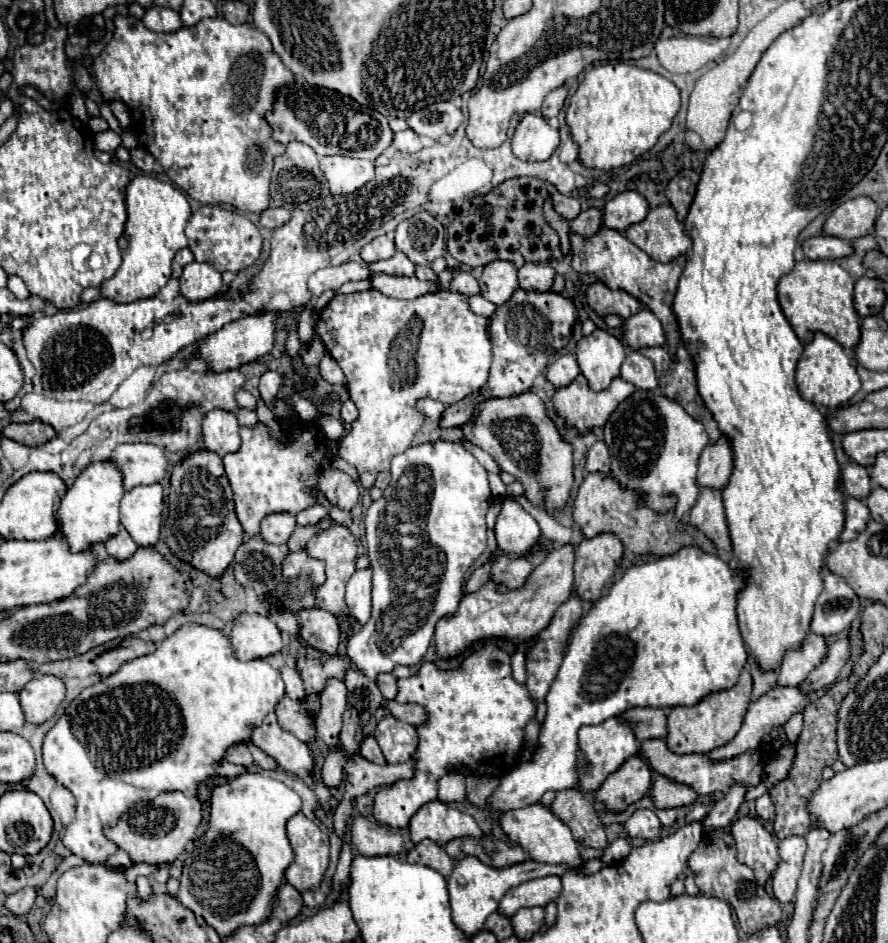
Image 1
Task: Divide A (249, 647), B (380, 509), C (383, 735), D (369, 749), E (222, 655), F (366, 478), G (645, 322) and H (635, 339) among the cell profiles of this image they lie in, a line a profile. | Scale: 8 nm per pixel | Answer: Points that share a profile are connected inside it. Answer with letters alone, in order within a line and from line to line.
A
B
C
D
E
F
G H

